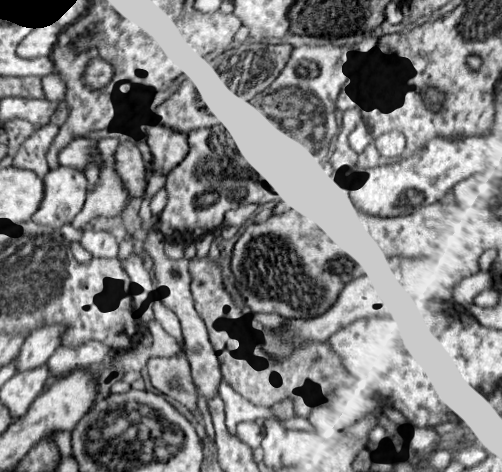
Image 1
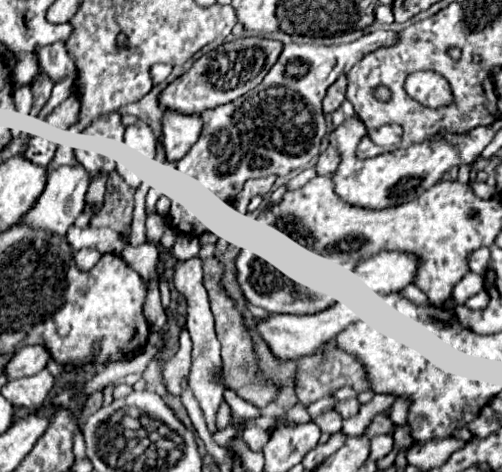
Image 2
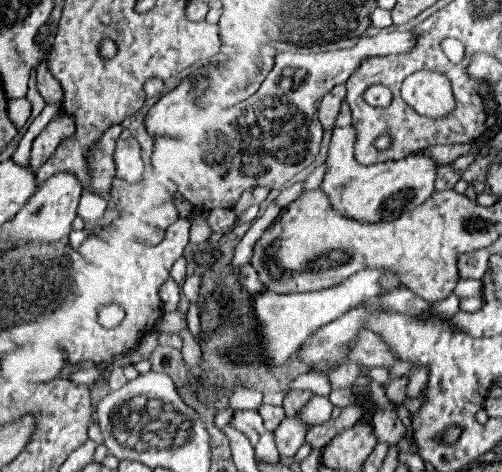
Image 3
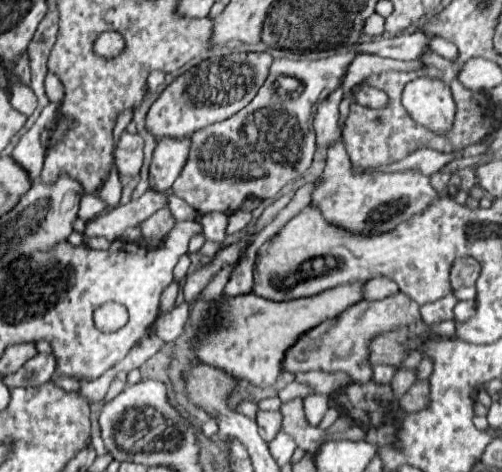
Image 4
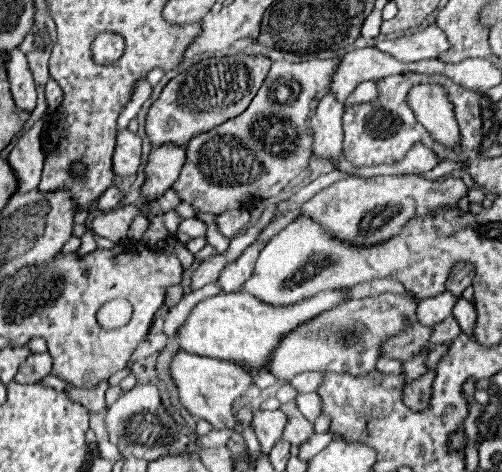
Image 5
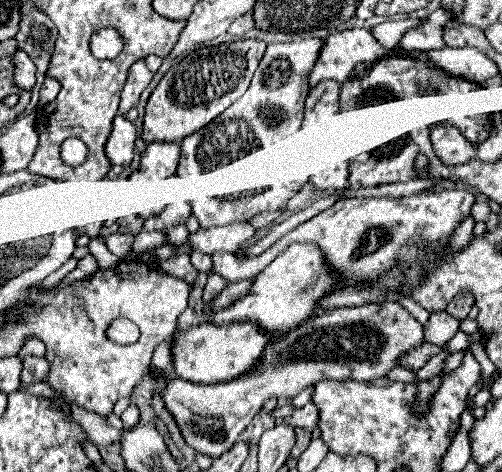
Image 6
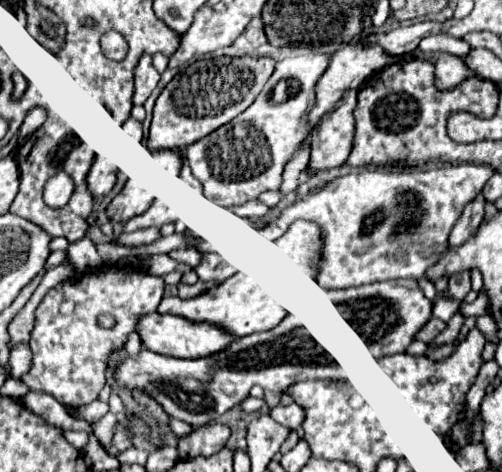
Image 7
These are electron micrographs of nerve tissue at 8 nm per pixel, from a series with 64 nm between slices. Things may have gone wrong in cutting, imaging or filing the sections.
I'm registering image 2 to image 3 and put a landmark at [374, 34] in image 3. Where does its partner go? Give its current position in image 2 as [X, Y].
[374, 31]

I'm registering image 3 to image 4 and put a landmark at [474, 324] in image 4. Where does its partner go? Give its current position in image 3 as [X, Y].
[478, 319]

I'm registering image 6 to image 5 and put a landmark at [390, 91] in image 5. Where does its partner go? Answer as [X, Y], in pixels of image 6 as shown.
[387, 75]

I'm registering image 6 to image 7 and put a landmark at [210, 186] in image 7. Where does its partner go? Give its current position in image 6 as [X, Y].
[205, 204]

